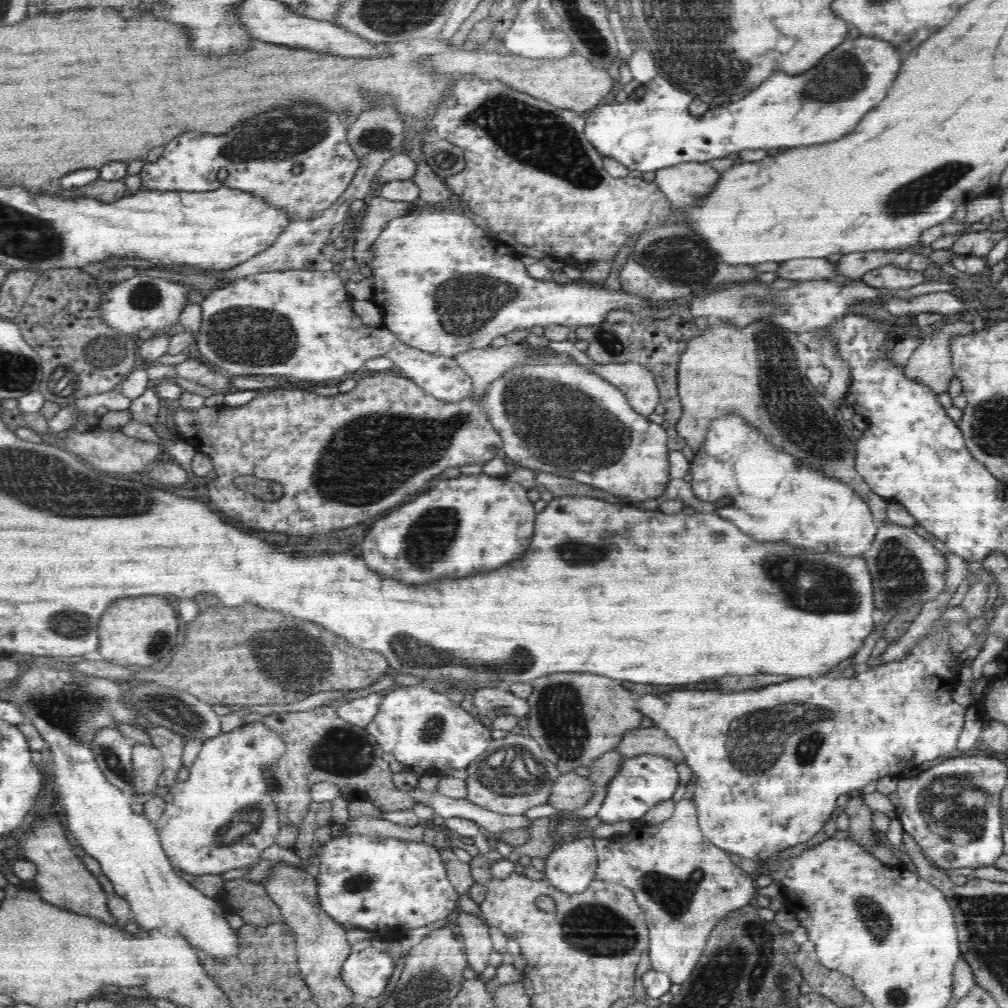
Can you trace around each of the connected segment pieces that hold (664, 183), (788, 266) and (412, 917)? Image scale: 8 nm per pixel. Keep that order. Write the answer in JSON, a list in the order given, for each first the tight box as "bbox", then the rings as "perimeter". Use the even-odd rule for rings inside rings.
[{"bbox":[655,162,720,208],"perimeter":[[[688,162],[656,172],[655,183],[674,208],[688,208],[714,188],[720,174],[704,163]]]},{"bbox":[777,258,838,280],"perimeter":[[[796,258],[782,263],[777,272],[782,280],[832,280],[838,275],[838,266],[826,258]]]},{"bbox":[315,834,459,931],"perimeter":[[[351,834],[332,837],[322,844],[319,873],[315,877],[322,910],[346,929],[366,931],[410,930],[442,920],[452,913],[459,893],[452,886],[440,849],[424,842],[384,838],[376,835]]]}]

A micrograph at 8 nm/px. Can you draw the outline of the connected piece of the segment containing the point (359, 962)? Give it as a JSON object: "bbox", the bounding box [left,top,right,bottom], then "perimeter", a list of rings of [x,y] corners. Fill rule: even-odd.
{"bbox":[339,947,394,1000],"perimeter":[[[370,947],[358,954],[351,952],[344,960],[339,976],[357,999],[367,1000],[384,992],[394,967],[390,952]]]}

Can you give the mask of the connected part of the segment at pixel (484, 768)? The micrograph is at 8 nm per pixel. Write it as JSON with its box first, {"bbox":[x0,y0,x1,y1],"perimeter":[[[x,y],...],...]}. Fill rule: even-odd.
{"bbox":[466,733,560,815],"perimeter":[[[508,733],[501,739],[492,739],[488,749],[466,769],[466,800],[505,815],[523,815],[524,810],[548,802],[552,784],[560,770],[544,758],[536,739],[522,734]]]}

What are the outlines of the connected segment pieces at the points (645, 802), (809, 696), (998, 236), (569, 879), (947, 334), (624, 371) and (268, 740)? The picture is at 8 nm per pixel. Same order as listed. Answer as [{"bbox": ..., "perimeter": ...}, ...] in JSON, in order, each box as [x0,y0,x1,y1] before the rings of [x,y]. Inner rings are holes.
[{"bbox":[597,755,680,823],"perimeter":[[[641,755],[626,759],[620,772],[607,783],[607,794],[597,812],[602,823],[639,820],[655,804],[671,799],[680,782],[677,765],[664,756]]]},{"bbox":[635,621,965,862],"perimeter":[[[938,621],[932,631],[910,652],[910,655],[902,661],[878,664],[870,666],[867,672],[862,672],[852,678],[843,676],[825,675],[824,678],[798,678],[790,679],[782,684],[766,686],[761,690],[746,690],[745,692],[712,692],[712,690],[674,690],[668,694],[646,694],[640,696],[635,707],[642,716],[650,718],[656,727],[665,730],[679,745],[684,754],[684,763],[694,772],[695,791],[693,801],[696,805],[697,821],[708,842],[724,849],[729,854],[740,855],[753,861],[761,862],[772,855],[776,855],[786,848],[792,848],[796,844],[802,844],[810,840],[815,834],[823,830],[824,824],[830,818],[836,807],[836,799],[842,794],[852,795],[860,792],[869,782],[877,782],[884,776],[896,776],[906,766],[918,766],[921,763],[933,761],[941,756],[957,750],[960,732],[965,722],[964,707],[952,700],[951,691],[959,684],[959,662],[951,662],[949,654],[950,634],[947,631],[948,622],[944,631],[939,631]]]},{"bbox":[951,229,1007,258],"perimeter":[[[1007,229],[1000,232],[976,231],[961,234],[951,246],[955,254],[980,256],[985,258],[992,247],[1007,237]]]},{"bbox":[545,835,598,894],"perimeter":[[[581,835],[545,857],[545,877],[560,892],[580,894],[595,879],[598,866],[594,838]]]},{"bbox":[903,318,974,395],"perimeter":[[[956,318],[941,323],[934,334],[924,336],[919,346],[913,351],[903,367],[904,376],[927,386],[934,394],[939,395],[948,390],[950,380],[954,376],[952,368],[950,343],[954,335],[967,335],[974,332],[972,323]]]},{"bbox":[591,363,660,417],"perimeter":[[[597,363],[591,371],[619,388],[636,412],[648,417],[658,406],[660,393],[654,375],[641,363]]]},{"bbox":[153,723,287,875],"perimeter":[[[242,723],[240,727],[227,733],[220,733],[218,736],[207,739],[203,742],[203,746],[199,751],[198,757],[193,762],[192,766],[189,767],[189,777],[186,781],[176,783],[174,786],[169,788],[168,793],[163,797],[166,802],[166,810],[164,814],[153,823],[154,828],[158,831],[160,837],[160,843],[170,863],[174,865],[176,871],[184,871],[193,875],[203,874],[218,874],[224,873],[233,868],[244,868],[248,864],[252,864],[258,861],[260,854],[268,846],[276,844],[276,835],[281,831],[282,828],[282,817],[279,810],[276,808],[275,800],[272,799],[272,795],[268,792],[268,785],[266,783],[266,776],[264,776],[265,770],[270,770],[270,766],[277,764],[277,761],[282,759],[282,756],[287,752],[287,745],[282,739],[282,736],[278,733],[271,731],[268,727],[262,723]]]}]

